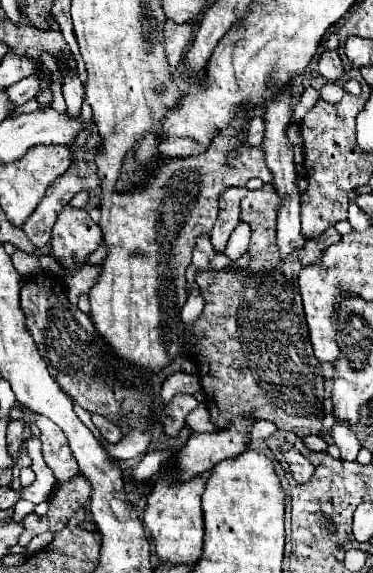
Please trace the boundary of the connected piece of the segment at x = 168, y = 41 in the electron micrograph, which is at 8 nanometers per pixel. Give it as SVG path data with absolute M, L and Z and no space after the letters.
M172 21L164 23L164 53L168 57L168 69L172 73L176 73L176 67L182 61L184 49L188 47L190 39L192 39L190 23L184 23L184 25L178 25Z

